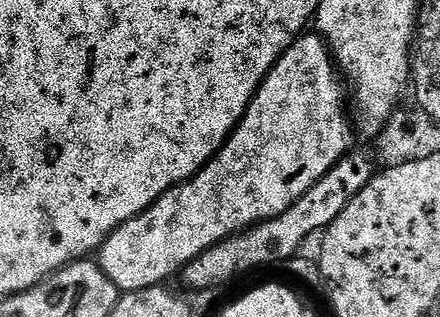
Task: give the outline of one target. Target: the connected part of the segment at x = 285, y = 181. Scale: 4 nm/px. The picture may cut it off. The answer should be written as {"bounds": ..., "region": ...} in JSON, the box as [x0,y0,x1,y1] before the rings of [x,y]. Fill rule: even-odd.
{"bounds":[96,32,351,292],"region":[[[306,32],[295,38],[294,43],[279,56],[276,65],[266,73],[266,78],[262,81],[262,87],[256,91],[254,99],[250,101],[250,107],[246,109],[246,115],[238,121],[238,126],[230,134],[230,137],[227,138],[217,155],[211,158],[190,181],[181,182],[180,185],[173,186],[168,192],[164,192],[153,202],[143,214],[139,214],[137,218],[128,220],[124,225],[116,227],[116,229],[106,237],[102,249],[97,251],[96,261],[98,265],[101,266],[102,271],[108,276],[108,280],[112,280],[112,284],[116,284],[119,291],[122,292],[143,290],[144,288],[152,288],[153,286],[169,283],[171,281],[169,278],[172,277],[173,274],[175,277],[190,261],[196,257],[200,257],[206,249],[212,248],[226,238],[238,235],[252,226],[257,226],[260,222],[268,222],[271,218],[288,212],[288,208],[292,208],[292,204],[296,204],[296,200],[300,200],[300,196],[304,196],[304,192],[308,192],[308,188],[312,188],[312,184],[319,182],[319,180],[321,180],[351,149],[350,118],[346,115],[346,100],[348,104],[348,98],[347,95],[346,98],[342,95],[342,86],[344,90],[344,82],[340,77],[339,67],[336,65],[331,55],[330,47],[322,41],[321,37],[319,37],[317,33]]]}

